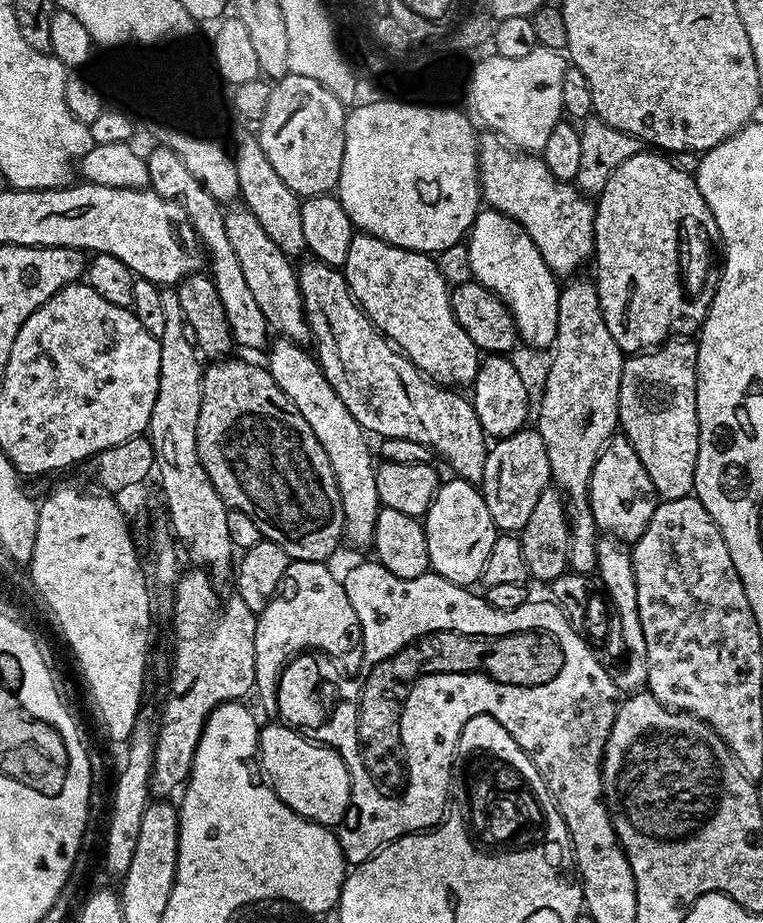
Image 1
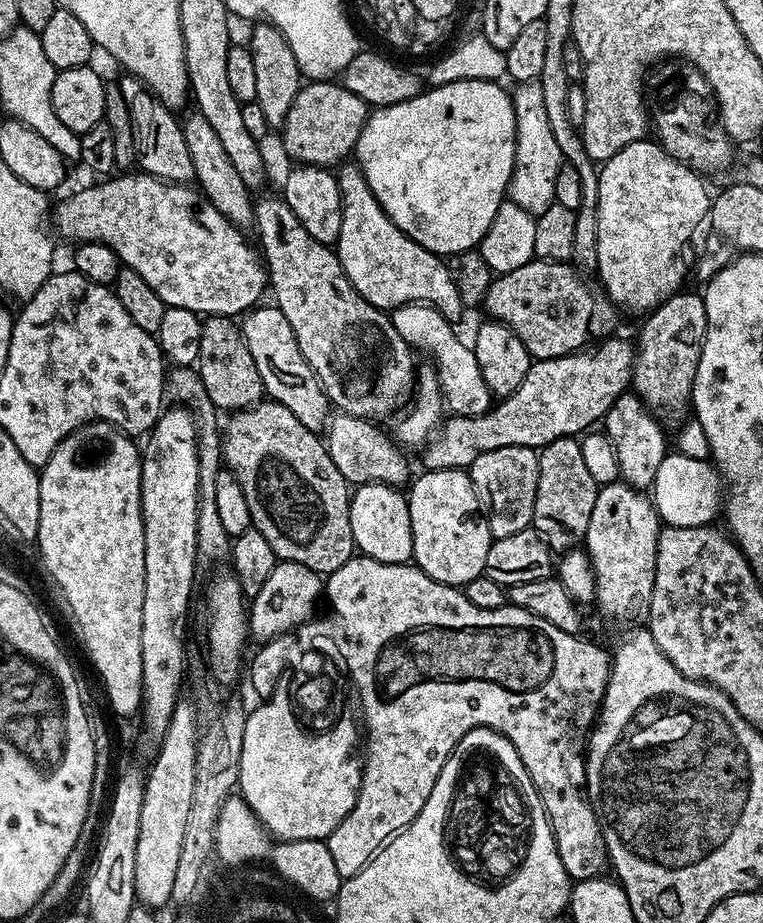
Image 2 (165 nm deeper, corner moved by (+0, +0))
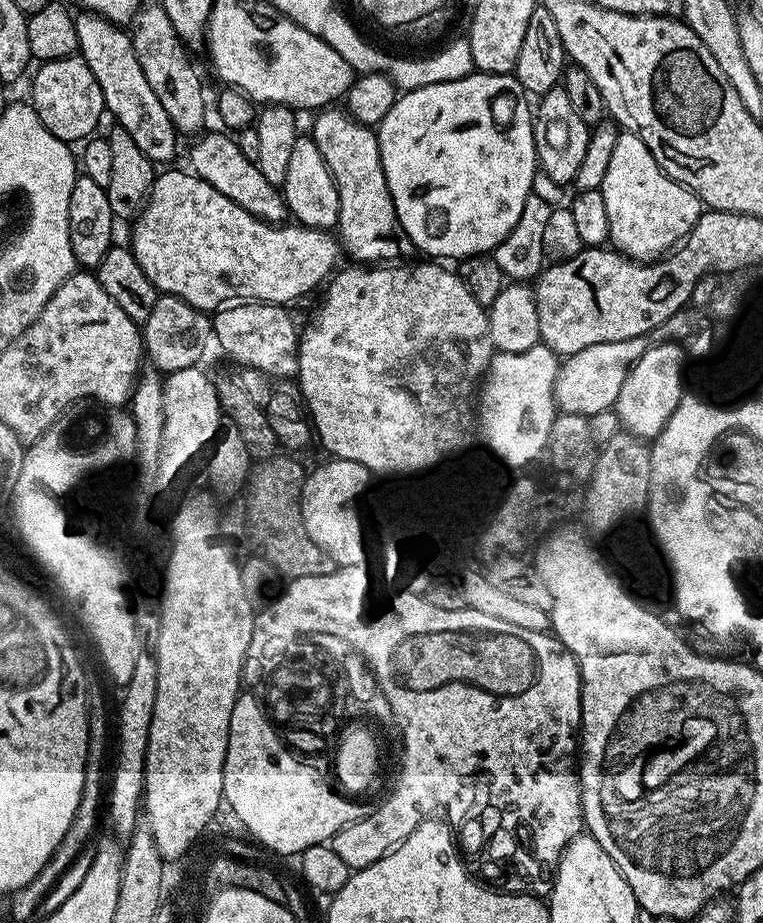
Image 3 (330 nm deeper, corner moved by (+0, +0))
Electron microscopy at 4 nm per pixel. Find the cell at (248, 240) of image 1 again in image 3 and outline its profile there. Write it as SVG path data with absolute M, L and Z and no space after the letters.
M158 2L141 3L132 18L130 35L134 54L138 54L138 66L142 66L146 82L150 82L154 95L158 97L158 102L162 102L162 110L166 110L177 133L199 133L205 127L204 119L210 116L210 104L204 101L204 84L200 81L199 70L192 65L193 53L178 30L174 30L170 18L166 18L164 7Z

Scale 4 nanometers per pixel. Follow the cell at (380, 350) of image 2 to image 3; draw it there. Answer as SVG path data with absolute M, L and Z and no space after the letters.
M205 131L203 135L196 138L201 138L201 140L193 142L192 149L188 152L188 160L192 163L191 171L206 182L210 182L210 186L214 186L214 190L218 190L218 194L226 194L226 198L230 198L238 206L242 206L242 210L254 214L254 218L277 226L285 223L289 219L290 213L288 204L284 200L283 191L277 185L266 182L266 177L262 175L262 170L258 170L256 161L246 158L246 154L242 154L235 139L227 131L219 131Z

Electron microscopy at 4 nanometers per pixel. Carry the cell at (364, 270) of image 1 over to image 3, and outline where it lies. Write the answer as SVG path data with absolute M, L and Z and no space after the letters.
M329 106L315 113L310 135L318 146L326 166L332 172L332 181L336 184L340 199L340 222L338 236L345 253L353 256L353 261L364 266L380 266L385 262L400 262L414 252L412 239L402 230L394 202L390 198L390 186L386 186L386 174L382 170L382 158L376 132L367 124L360 124L347 110L340 106Z

